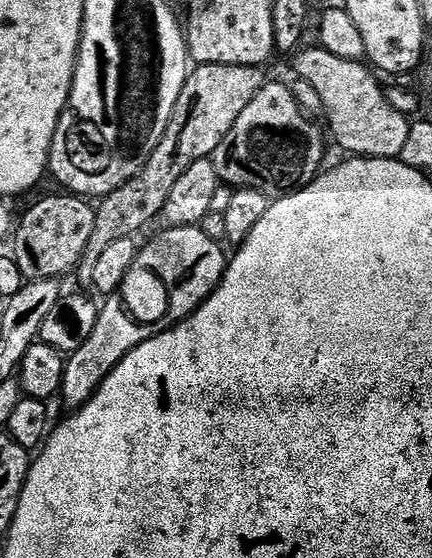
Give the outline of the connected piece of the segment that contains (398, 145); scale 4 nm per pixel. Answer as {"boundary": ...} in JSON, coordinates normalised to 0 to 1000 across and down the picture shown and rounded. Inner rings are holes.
{"boundary":[[[743,84],[701,86],[681,100],[681,133],[722,151],[741,170],[748,204],[780,256],[813,280],[924,283],[944,251],[947,211],[898,185],[884,152],[863,125],[840,111],[787,106]]]}

